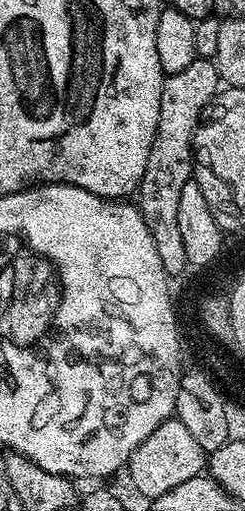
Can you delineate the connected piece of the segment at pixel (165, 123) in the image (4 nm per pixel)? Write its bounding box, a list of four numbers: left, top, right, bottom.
[136,59,219,275]

